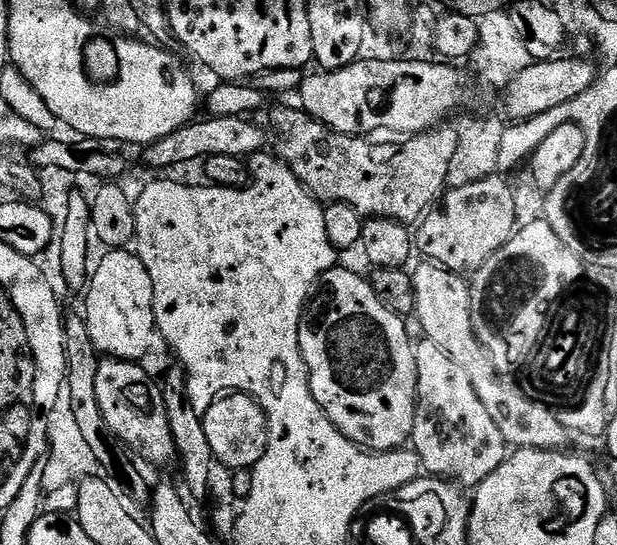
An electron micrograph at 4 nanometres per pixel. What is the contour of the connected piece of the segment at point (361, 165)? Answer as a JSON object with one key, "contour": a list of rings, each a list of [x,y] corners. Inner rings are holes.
{"contour":[[[281,107],[274,113],[271,131],[277,134],[277,151],[284,166],[322,204],[346,203],[362,217],[416,225],[444,196],[457,143],[456,126],[442,125],[404,141],[373,143],[377,141],[340,135],[293,107]]]}

